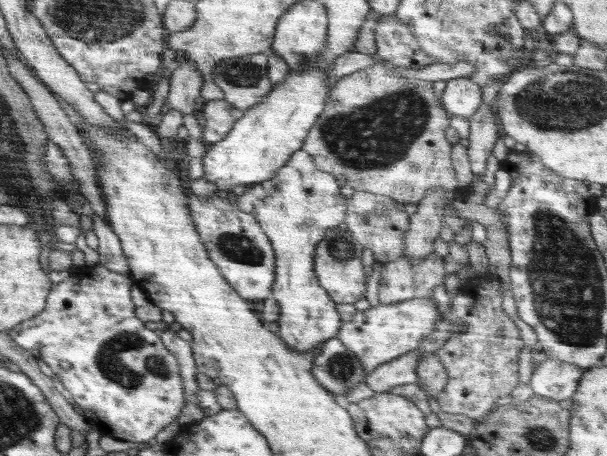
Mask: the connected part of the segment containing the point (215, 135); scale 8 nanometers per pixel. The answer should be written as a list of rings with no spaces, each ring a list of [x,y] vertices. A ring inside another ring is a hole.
[[[225,100],[208,101],[201,111],[206,120],[202,137],[211,144],[221,142],[232,130],[234,123],[243,116],[240,109]]]

